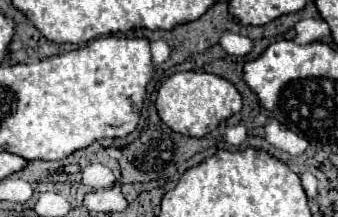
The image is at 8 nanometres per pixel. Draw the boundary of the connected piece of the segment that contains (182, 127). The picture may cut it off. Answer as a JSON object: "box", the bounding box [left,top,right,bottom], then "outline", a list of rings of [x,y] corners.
{"box":[156,71,242,137],"outline":[[[186,71],[186,73],[172,75],[160,87],[156,109],[160,119],[176,133],[182,133],[188,137],[204,137],[212,133],[222,121],[226,121],[228,117],[232,117],[242,109],[242,95],[224,77],[206,73],[206,71]]]}

